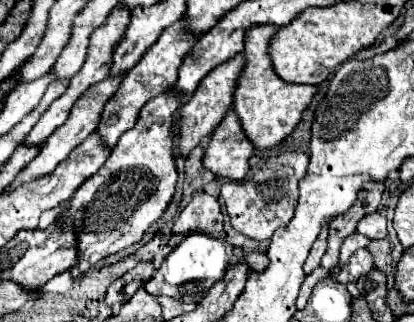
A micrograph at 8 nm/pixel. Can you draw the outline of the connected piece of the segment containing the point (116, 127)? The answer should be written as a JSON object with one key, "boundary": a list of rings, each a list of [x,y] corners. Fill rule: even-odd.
{"boundary":[[[175,22],[175,24],[171,24],[171,26],[159,36],[159,40],[143,54],[143,58],[139,60],[139,64],[125,74],[119,90],[115,92],[115,96],[111,98],[111,102],[105,104],[103,114],[101,114],[101,118],[99,118],[99,124],[97,124],[97,130],[95,130],[95,132],[99,132],[99,136],[103,136],[103,142],[105,142],[107,146],[113,148],[113,146],[117,144],[119,136],[121,136],[123,132],[127,132],[129,128],[133,128],[133,124],[135,124],[135,120],[137,120],[137,116],[139,116],[139,110],[143,108],[143,104],[145,104],[147,100],[163,94],[167,88],[171,88],[171,86],[175,84],[175,80],[177,80],[177,70],[179,70],[185,54],[193,48],[195,40],[197,40],[197,38],[191,36],[181,22]]]}

